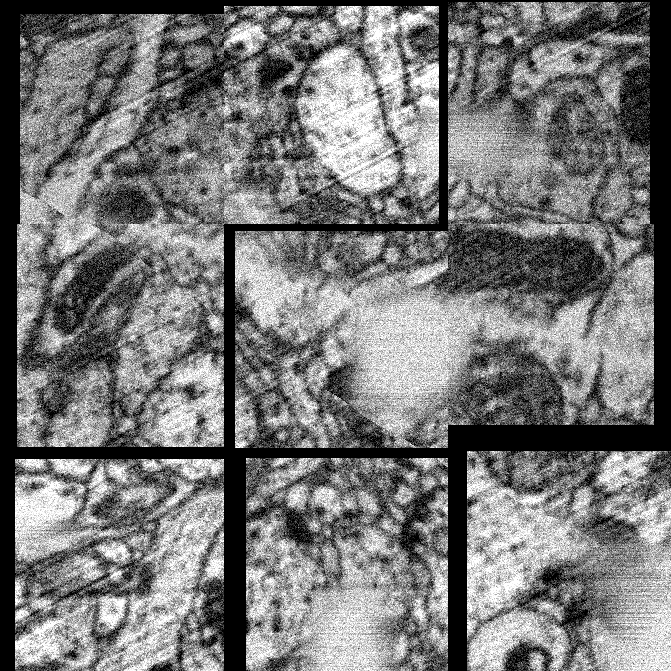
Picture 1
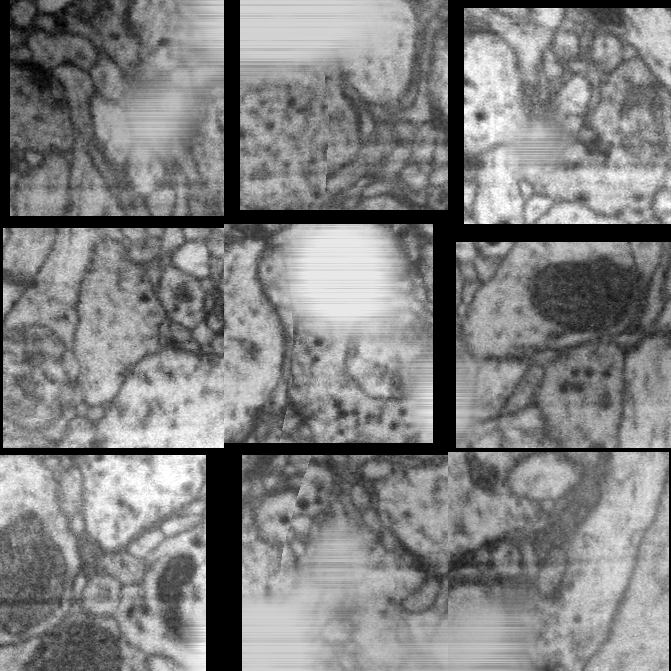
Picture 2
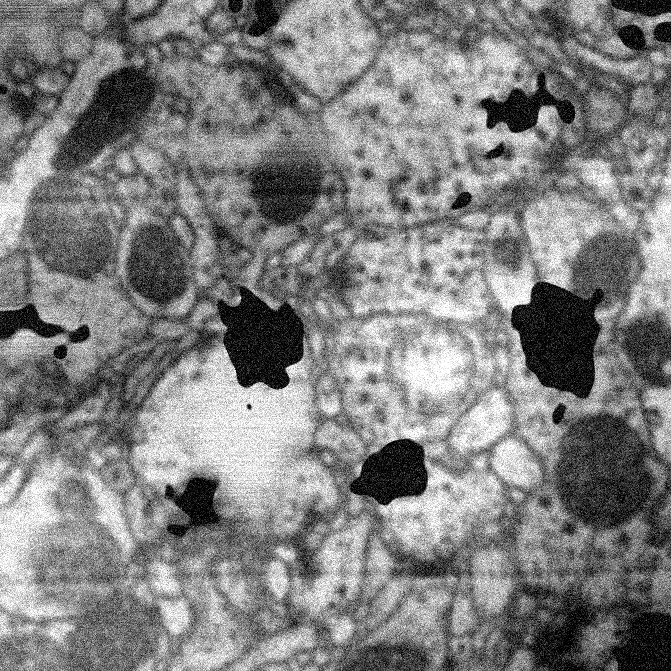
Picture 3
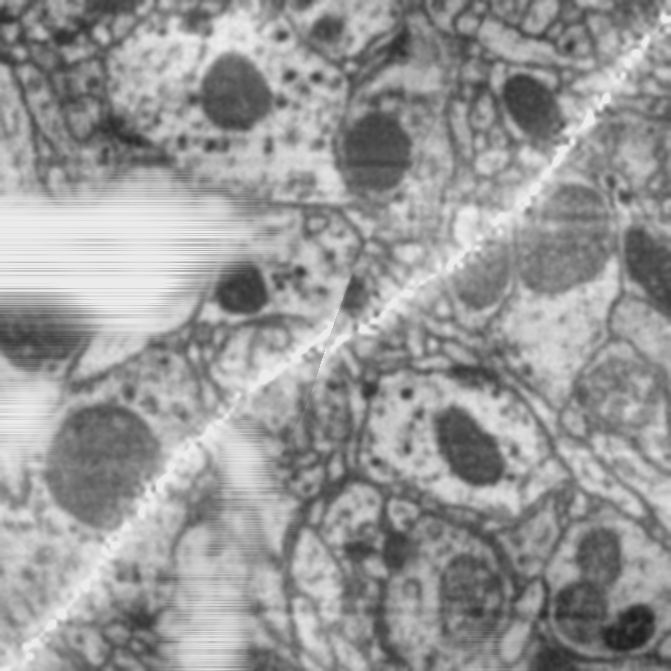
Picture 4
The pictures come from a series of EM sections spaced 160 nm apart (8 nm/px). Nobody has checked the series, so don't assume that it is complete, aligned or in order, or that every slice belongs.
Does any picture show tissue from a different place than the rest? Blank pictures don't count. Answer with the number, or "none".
none

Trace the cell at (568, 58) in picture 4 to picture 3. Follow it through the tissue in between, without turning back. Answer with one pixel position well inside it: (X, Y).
(183, 14)

